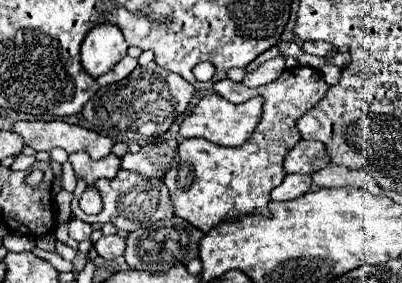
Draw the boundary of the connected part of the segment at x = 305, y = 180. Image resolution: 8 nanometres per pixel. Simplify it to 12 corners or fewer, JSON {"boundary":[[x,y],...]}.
{"boundary":[[287,174],[273,200],[293,200],[311,188],[309,174]]}

